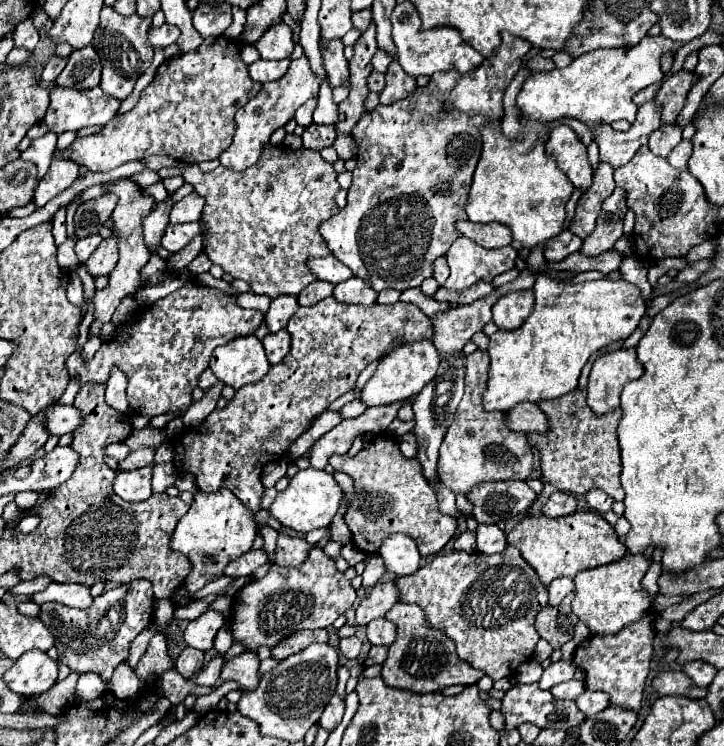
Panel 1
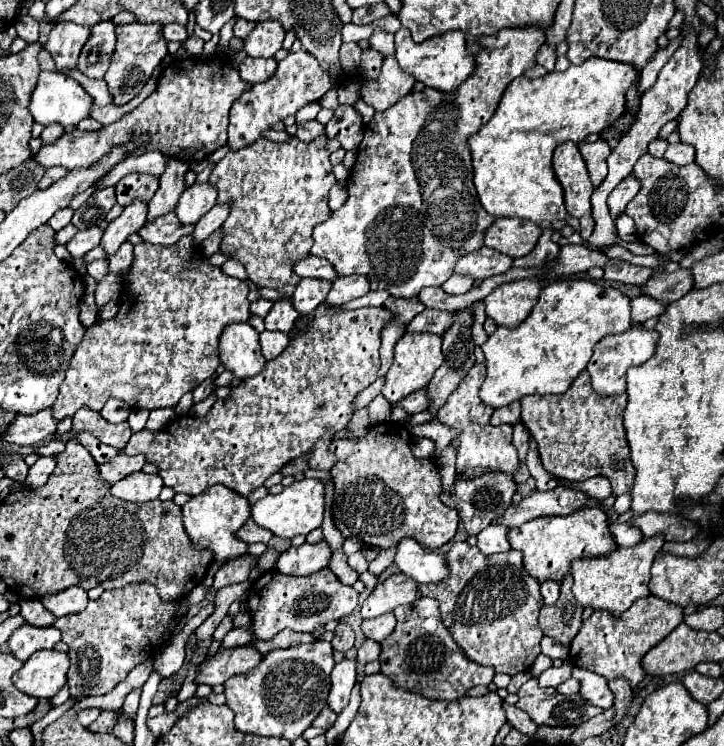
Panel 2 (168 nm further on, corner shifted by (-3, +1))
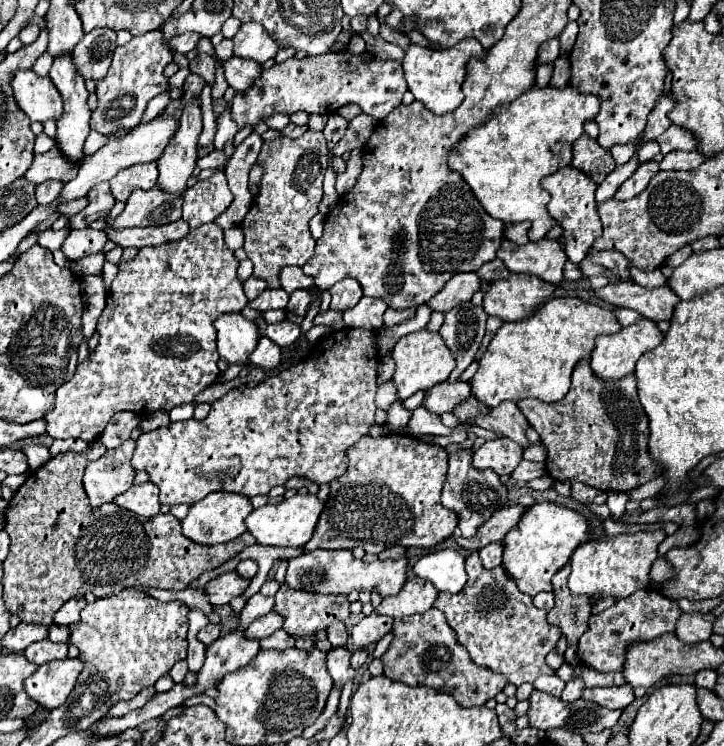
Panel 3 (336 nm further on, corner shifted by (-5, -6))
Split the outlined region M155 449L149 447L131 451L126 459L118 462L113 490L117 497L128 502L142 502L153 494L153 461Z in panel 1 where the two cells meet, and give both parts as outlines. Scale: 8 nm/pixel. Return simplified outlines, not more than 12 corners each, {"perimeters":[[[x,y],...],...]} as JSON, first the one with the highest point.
{"perimeters":[[[155,449],[131,451],[118,462],[118,472],[135,471],[155,460]],[[153,464],[115,473],[113,490],[124,501],[153,494]]]}

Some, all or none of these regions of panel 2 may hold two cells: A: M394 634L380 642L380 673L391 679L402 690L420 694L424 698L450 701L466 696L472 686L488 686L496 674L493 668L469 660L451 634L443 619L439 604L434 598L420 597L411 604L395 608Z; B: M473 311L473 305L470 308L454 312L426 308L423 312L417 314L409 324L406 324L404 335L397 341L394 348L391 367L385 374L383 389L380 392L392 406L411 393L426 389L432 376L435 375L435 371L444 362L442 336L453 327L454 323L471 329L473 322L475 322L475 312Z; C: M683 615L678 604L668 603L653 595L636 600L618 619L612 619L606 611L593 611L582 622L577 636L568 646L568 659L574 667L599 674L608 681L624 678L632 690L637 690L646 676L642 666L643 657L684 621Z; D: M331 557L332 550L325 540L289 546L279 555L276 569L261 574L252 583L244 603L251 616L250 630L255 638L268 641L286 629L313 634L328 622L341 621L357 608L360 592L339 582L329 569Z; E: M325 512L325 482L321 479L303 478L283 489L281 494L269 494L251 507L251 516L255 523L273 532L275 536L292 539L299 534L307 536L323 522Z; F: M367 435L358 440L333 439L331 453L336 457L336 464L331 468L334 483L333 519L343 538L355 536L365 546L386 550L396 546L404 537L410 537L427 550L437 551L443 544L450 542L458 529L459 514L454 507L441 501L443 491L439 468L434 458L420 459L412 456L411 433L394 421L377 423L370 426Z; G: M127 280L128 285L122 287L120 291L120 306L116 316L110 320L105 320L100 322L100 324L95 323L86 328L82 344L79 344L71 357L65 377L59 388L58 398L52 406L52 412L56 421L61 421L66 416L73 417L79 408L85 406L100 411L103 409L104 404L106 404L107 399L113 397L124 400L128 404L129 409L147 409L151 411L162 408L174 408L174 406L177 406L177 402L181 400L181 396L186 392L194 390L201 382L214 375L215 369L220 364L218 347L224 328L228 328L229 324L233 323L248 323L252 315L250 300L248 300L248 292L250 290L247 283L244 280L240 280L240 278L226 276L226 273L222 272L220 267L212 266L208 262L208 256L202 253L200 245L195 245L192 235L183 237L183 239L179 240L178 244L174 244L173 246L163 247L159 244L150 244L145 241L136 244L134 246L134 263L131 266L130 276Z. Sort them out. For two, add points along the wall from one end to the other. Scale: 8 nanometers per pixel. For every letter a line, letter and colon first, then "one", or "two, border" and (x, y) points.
A: one
B: two, border (404, 333), (425, 331), (441, 337)
C: one
D: two, border (328, 567), (323, 567), (318, 571), (305, 575), (291, 575), (276, 569)
E: one
F: one
G: one

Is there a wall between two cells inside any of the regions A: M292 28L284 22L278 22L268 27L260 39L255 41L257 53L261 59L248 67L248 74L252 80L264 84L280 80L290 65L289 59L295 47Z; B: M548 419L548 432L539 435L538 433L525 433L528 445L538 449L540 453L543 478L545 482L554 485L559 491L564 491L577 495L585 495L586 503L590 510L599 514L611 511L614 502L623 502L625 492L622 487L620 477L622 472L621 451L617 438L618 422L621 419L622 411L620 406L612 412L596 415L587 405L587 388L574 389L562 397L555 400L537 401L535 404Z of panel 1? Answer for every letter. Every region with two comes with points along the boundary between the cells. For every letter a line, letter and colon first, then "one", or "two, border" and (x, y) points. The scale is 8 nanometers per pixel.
A: two, border (261, 58), (273, 60), (280, 58), (288, 59)
B: two, border (584, 494), (591, 488), (596, 487), (606, 492), (615, 501)

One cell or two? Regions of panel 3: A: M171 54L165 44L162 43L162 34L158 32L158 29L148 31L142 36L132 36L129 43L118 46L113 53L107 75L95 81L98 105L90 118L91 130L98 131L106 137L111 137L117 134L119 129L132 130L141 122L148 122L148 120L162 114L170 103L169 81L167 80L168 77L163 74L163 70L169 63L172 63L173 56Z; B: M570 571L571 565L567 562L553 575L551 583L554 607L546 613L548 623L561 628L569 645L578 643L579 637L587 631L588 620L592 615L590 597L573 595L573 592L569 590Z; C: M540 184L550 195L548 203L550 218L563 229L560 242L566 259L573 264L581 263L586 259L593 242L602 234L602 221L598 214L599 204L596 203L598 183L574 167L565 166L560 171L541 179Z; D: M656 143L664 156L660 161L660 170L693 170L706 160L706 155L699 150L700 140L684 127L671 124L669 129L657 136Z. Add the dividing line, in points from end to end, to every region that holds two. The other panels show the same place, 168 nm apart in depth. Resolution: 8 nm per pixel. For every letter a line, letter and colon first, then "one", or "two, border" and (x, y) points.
A: two, border (168, 90), (160, 92), (144, 109), (141, 117), (142, 121)
B: one
C: one
D: two, border (698, 149), (691, 151), (678, 149), (663, 155)

